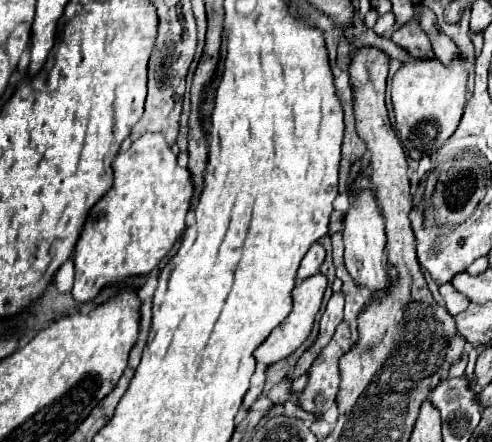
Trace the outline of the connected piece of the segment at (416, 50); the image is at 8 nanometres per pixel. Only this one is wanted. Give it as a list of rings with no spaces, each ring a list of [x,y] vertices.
[[[408,21],[404,27],[396,29],[390,39],[392,39],[394,43],[398,43],[400,47],[404,47],[406,51],[410,51],[414,57],[434,55],[434,53],[432,53],[432,45],[430,45],[428,37],[424,35],[422,27],[418,25],[418,21]]]

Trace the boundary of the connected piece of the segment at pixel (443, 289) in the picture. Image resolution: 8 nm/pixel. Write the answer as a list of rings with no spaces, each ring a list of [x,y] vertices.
[[[446,283],[440,286],[439,292],[445,301],[448,312],[452,316],[456,316],[461,313],[469,305],[469,300],[464,295],[456,291],[451,283]]]

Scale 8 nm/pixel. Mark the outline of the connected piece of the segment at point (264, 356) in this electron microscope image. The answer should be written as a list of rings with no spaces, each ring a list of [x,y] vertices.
[[[316,273],[304,281],[300,281],[294,291],[292,291],[292,301],[294,301],[294,309],[292,313],[286,317],[284,323],[280,323],[276,329],[272,329],[272,333],[268,335],[268,339],[254,351],[254,357],[258,363],[264,363],[264,365],[272,365],[284,357],[288,357],[290,353],[294,353],[304,341],[306,337],[310,335],[312,327],[314,327],[314,319],[320,311],[320,305],[322,305],[322,297],[324,297],[324,291],[326,291],[326,285],[328,285],[328,277],[322,275],[322,273]]]

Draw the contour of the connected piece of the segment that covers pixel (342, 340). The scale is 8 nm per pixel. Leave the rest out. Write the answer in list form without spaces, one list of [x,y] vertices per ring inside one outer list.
[[[342,321],[332,337],[332,341],[322,349],[322,353],[316,357],[316,361],[310,367],[310,379],[300,395],[298,403],[304,411],[324,415],[328,407],[336,401],[336,391],[340,383],[340,369],[338,359],[352,347],[350,329]]]

